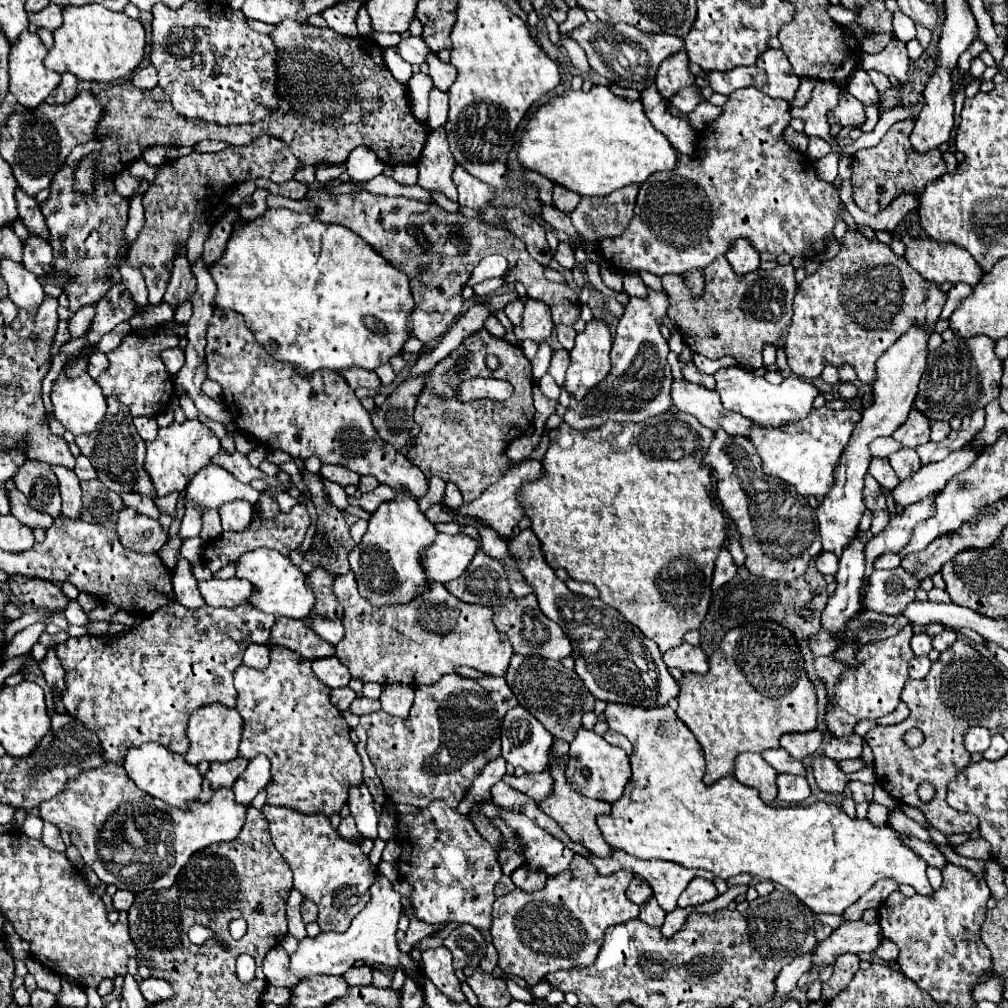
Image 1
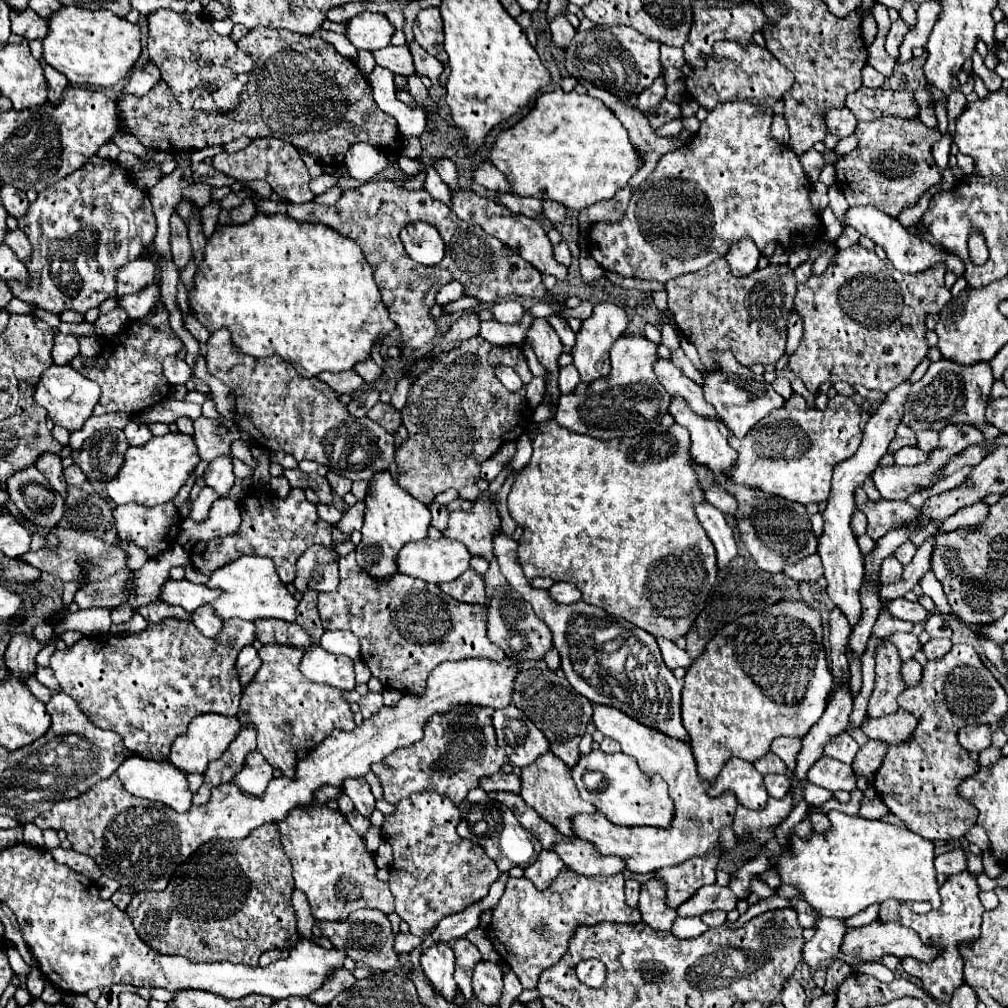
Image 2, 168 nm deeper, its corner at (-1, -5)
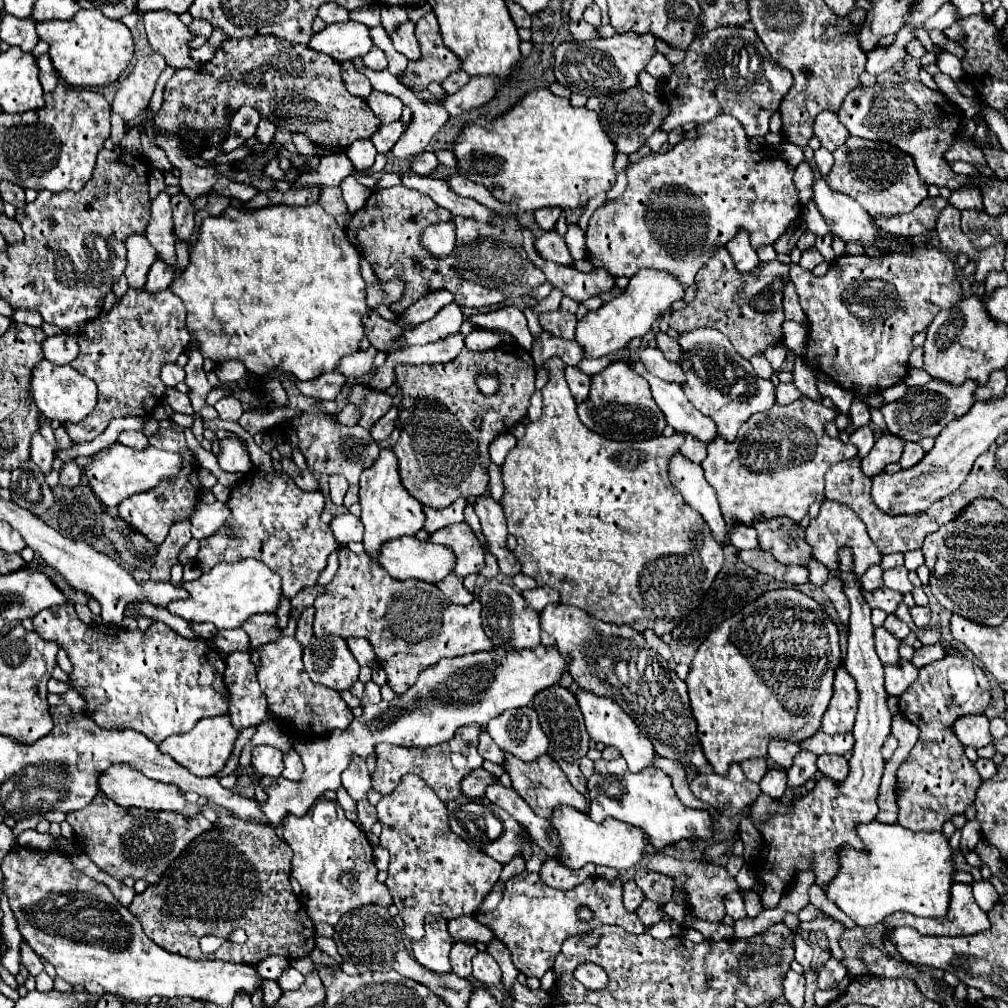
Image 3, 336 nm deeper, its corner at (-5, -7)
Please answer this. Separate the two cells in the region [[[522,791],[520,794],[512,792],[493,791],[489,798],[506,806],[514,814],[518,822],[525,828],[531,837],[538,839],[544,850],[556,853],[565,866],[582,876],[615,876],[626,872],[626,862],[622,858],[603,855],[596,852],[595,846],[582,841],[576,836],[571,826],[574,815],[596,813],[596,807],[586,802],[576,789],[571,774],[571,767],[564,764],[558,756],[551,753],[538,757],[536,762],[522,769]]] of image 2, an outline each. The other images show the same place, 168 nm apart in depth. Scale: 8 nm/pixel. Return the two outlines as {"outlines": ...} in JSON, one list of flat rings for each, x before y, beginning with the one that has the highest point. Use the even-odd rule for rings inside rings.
{"outlines":[[[551,751,538,757,536,762,522,769,521,782,520,796,522,796,523,801,526,801,527,806,532,807,539,817,554,826,559,834,571,840,577,837,571,826,571,819,574,818,574,815,597,812,593,804,580,797,572,778,571,767,564,764]],[[493,791,489,793,489,798,495,800,506,806,514,814,518,822,525,828,531,837,538,839,538,842,542,844,544,850,549,850,556,853,562,859,565,866,569,866,569,869,574,870,575,873,581,874,582,876,615,876,621,874,621,872,626,872,626,862,622,858,603,855,599,852,596,852,595,846,587,841,582,841,580,838,576,837,574,840,562,836,558,833,558,830,551,826,549,822,546,822,539,817,536,811,532,807,527,806,526,801,523,801,520,794,514,794,512,792,502,792,502,791]]]}

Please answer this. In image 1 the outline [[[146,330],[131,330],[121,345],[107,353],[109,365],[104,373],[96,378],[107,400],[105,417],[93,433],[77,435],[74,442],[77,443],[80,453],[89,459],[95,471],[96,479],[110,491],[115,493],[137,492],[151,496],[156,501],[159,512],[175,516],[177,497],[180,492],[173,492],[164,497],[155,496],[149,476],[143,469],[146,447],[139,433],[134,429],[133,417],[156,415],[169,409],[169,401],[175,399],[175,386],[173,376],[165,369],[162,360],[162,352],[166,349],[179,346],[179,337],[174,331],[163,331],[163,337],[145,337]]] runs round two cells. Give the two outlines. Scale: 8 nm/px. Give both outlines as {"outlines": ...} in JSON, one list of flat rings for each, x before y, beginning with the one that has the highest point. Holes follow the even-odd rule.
{"outlines":[[[131,330,121,345,107,353,109,365,96,378,105,398,117,397,121,404,129,408,132,417,156,415,169,409,169,401,175,399,173,376,165,369,162,352,179,346,179,337,174,331,163,331,163,337,145,337,146,330]],[[111,396,106,398,107,410,105,417,97,429,93,433,77,435,74,442,77,443,80,453,89,459,95,471,97,471,96,479,101,481,103,485,110,491,115,493,130,493,137,492,151,496,156,501,159,512,168,513,172,517,175,516,177,497,180,492,173,492,164,497,155,496,152,484,150,484,149,476,146,476,146,471,143,469,146,447,145,442,141,439,139,433,134,429,133,417,129,408,121,404,117,397]]]}

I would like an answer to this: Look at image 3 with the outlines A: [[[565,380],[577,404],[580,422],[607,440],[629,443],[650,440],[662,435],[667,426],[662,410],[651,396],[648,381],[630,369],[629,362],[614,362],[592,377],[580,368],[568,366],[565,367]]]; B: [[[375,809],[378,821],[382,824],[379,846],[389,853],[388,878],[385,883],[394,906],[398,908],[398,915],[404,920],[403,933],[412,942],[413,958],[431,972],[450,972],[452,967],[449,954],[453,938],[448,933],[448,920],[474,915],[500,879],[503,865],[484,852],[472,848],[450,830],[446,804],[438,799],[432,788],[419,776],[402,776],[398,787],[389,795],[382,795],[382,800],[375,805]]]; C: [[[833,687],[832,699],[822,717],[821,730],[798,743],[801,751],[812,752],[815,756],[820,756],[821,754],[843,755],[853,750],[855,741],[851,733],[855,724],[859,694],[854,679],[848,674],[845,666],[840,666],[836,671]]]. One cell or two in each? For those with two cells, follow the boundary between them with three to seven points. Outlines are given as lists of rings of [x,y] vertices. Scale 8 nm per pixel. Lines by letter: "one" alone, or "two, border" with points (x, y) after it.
A: two, border (591, 377), (589, 379), (588, 394), (577, 405)
B: two, border (447, 920), (441, 915), (427, 914), (424, 917), (423, 936), (411, 941)
C: two, border (821, 730), (829, 734), (850, 733)

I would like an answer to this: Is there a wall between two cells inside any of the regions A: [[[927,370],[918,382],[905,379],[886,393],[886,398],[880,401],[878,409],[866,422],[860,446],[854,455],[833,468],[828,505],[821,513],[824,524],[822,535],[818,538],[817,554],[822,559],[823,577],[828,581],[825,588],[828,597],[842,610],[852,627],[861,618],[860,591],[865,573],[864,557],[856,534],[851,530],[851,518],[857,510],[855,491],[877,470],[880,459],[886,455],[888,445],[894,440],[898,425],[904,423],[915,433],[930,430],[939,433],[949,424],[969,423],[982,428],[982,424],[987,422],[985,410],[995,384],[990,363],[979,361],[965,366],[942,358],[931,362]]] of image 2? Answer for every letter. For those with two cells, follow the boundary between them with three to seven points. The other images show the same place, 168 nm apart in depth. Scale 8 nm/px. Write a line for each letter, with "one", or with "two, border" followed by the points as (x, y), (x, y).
A: two, border (913, 383), (902, 405), (902, 422)

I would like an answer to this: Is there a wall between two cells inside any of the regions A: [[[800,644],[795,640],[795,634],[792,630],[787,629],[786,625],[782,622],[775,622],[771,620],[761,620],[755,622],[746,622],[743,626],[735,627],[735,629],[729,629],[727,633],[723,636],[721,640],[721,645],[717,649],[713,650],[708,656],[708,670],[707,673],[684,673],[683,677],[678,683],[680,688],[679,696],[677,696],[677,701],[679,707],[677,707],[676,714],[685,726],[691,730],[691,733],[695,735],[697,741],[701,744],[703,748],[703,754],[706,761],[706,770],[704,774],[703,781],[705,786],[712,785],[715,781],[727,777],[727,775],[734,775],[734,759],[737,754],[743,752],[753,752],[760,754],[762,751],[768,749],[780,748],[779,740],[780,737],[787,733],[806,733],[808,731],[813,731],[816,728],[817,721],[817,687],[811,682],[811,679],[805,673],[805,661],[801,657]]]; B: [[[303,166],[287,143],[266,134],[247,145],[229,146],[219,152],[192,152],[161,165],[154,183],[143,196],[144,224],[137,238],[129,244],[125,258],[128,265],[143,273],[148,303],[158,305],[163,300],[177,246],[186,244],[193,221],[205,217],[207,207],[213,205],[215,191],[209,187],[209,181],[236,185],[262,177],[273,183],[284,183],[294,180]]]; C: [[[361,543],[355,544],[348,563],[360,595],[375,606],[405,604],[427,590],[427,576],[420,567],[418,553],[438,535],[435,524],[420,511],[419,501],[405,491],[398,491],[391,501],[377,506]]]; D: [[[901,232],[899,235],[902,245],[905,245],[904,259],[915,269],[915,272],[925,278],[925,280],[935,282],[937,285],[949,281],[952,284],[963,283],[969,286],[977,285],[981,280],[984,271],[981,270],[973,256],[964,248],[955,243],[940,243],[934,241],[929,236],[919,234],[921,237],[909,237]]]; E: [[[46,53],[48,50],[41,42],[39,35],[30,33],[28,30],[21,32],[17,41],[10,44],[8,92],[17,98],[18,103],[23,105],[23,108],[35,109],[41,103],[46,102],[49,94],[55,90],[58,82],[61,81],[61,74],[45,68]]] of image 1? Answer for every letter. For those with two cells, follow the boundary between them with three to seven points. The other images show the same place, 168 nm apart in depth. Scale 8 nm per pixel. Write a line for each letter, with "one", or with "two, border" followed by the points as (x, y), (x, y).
A: one
B: one
C: one
D: one
E: one

